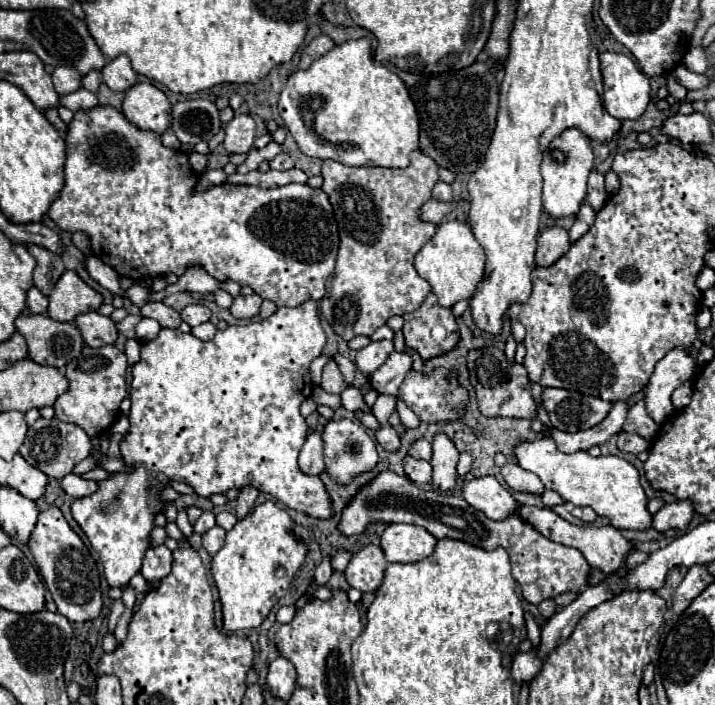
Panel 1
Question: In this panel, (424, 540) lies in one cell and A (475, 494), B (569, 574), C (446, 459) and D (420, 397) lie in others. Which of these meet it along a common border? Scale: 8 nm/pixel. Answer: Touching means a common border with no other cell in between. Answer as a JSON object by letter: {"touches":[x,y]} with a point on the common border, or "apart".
{"A":"apart","B":{"touches":[416,525]},"C":"apart","D":"apart"}

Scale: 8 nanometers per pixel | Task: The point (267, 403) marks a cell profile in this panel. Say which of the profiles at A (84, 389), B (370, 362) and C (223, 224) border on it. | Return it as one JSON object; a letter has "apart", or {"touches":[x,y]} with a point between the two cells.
{"A":{"touches":[128,387]},"B":"apart","C":{"touches":[298,305]}}

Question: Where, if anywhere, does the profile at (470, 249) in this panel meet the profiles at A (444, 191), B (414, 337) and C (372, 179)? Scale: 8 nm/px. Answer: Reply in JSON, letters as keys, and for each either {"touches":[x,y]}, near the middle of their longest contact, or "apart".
{"A":"apart","B":{"touches":[438,301]},"C":{"touches":[414,258]}}

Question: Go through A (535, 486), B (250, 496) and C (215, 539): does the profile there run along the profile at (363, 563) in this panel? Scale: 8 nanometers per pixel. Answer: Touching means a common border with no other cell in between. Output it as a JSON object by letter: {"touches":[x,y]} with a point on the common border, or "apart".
{"A":"apart","B":"apart","C":"apart"}

